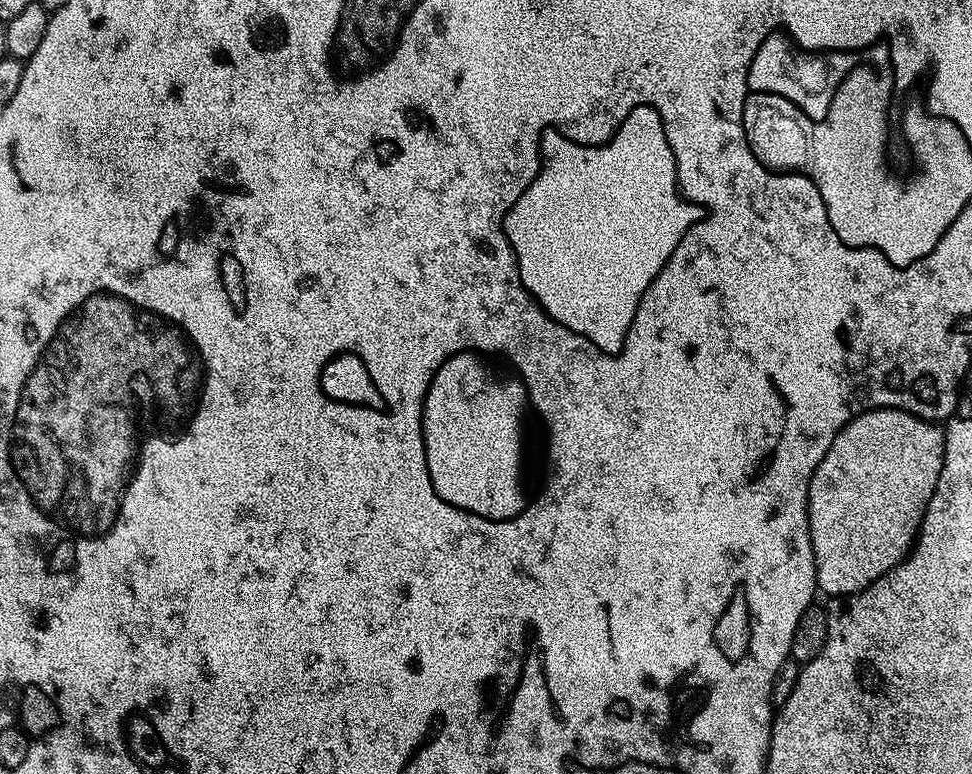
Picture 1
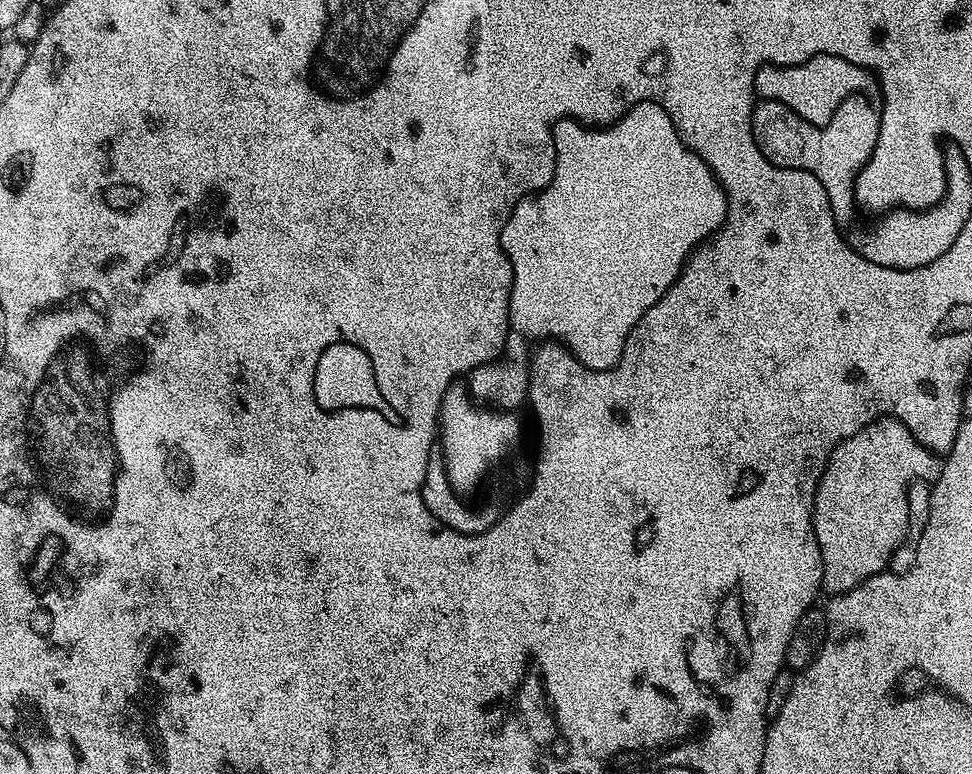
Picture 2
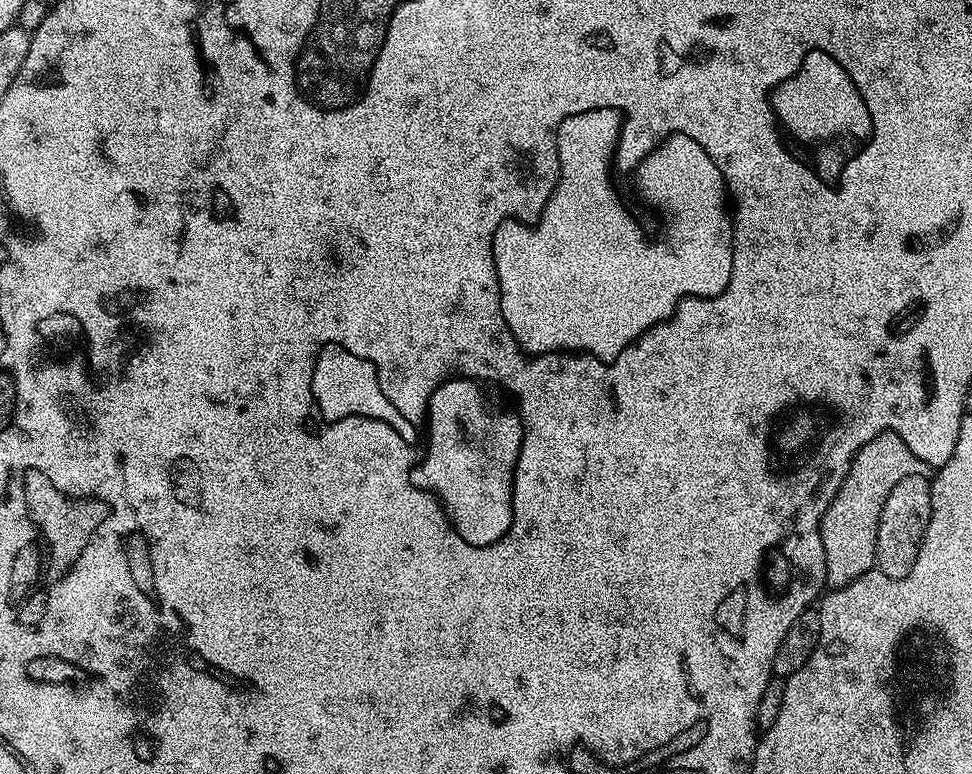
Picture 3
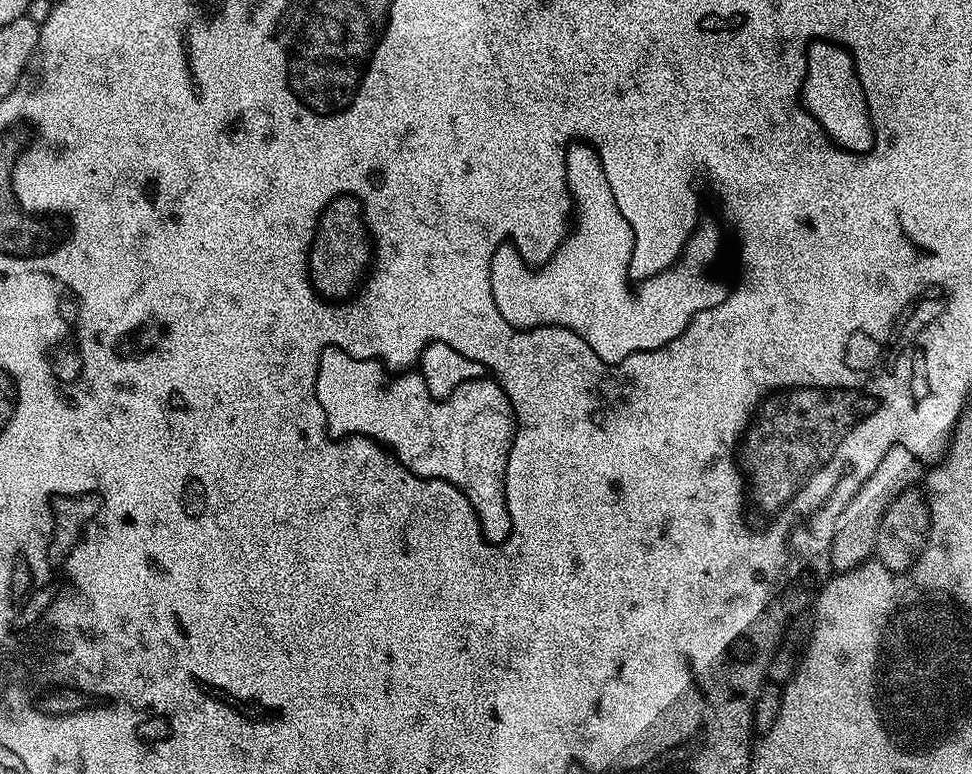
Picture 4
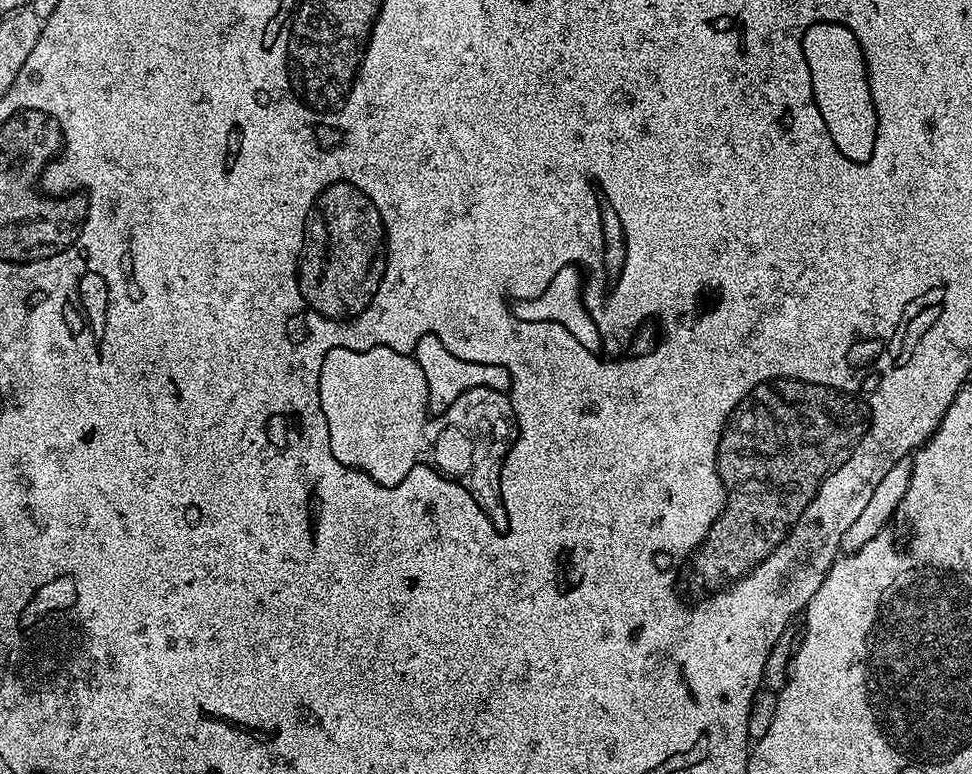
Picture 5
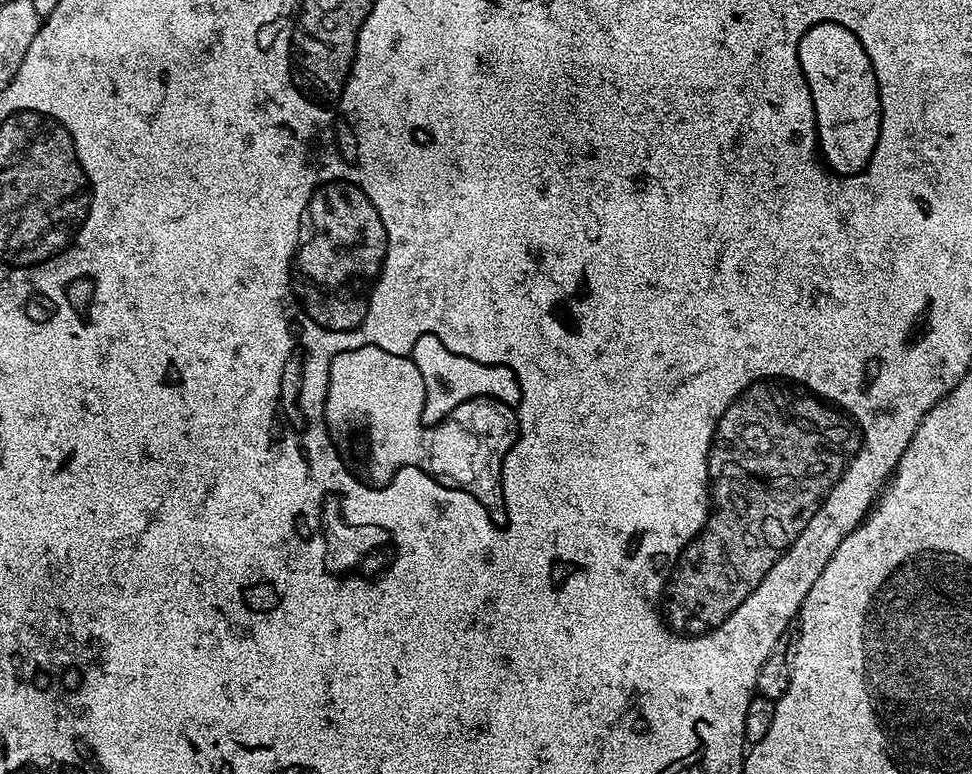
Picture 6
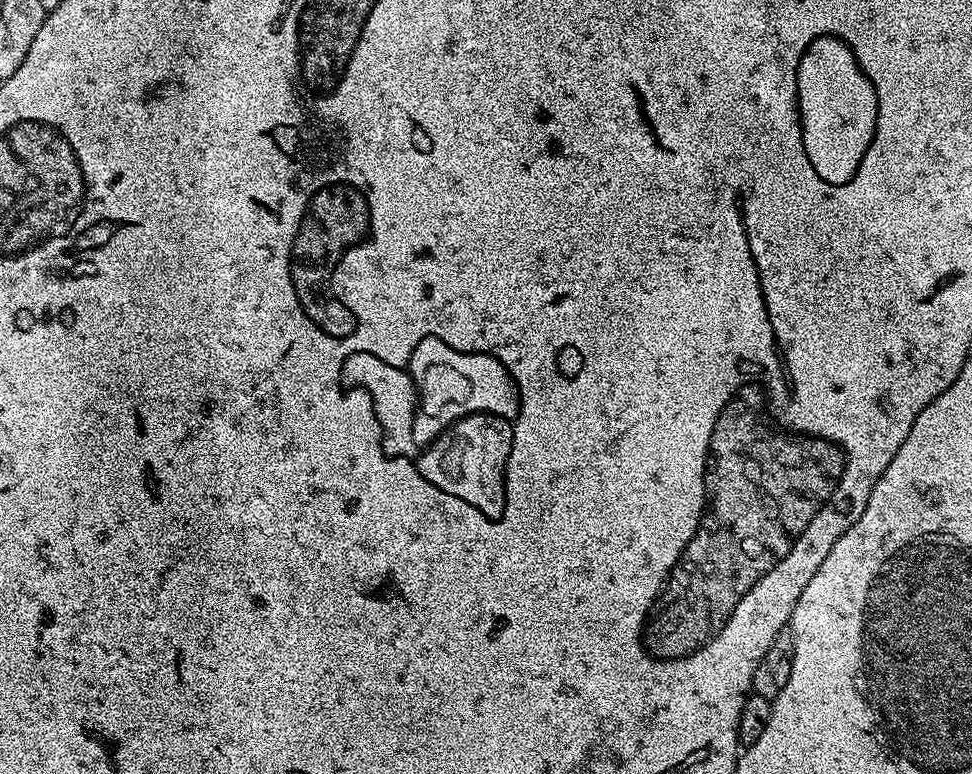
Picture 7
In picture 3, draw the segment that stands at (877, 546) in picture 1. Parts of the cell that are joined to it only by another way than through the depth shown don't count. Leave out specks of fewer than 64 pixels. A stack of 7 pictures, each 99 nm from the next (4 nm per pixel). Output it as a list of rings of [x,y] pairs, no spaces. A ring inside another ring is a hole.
[[[896,432],[878,434],[878,438],[858,450],[838,494],[832,497],[832,505],[820,523],[822,550],[826,554],[827,583],[833,589],[845,588],[862,574],[873,571],[879,515],[882,514],[890,490],[910,474],[931,477],[933,472],[932,467],[922,462],[922,458],[918,458],[918,454],[914,454],[914,450],[910,450],[910,446],[906,446]]]

